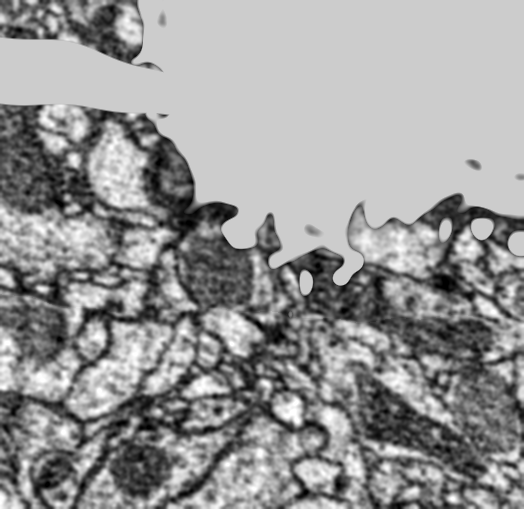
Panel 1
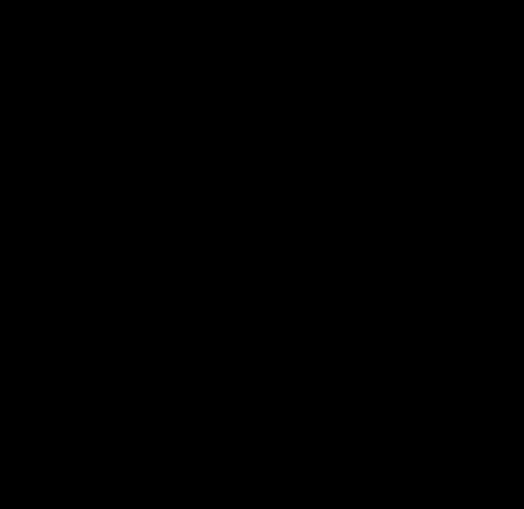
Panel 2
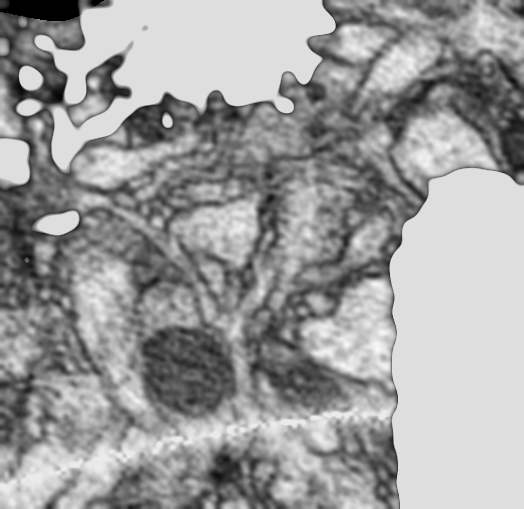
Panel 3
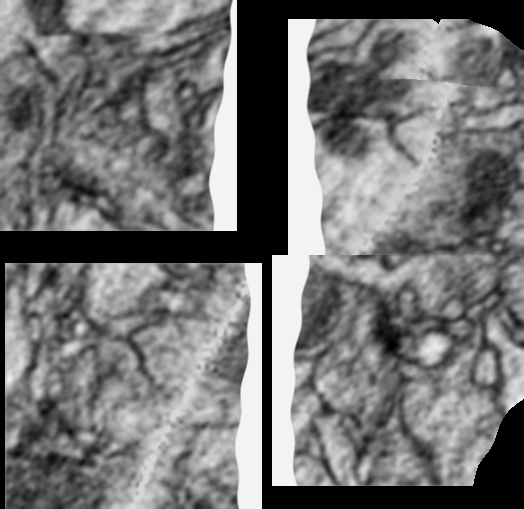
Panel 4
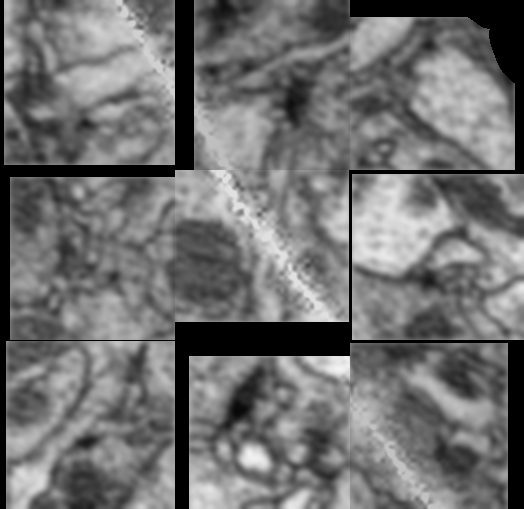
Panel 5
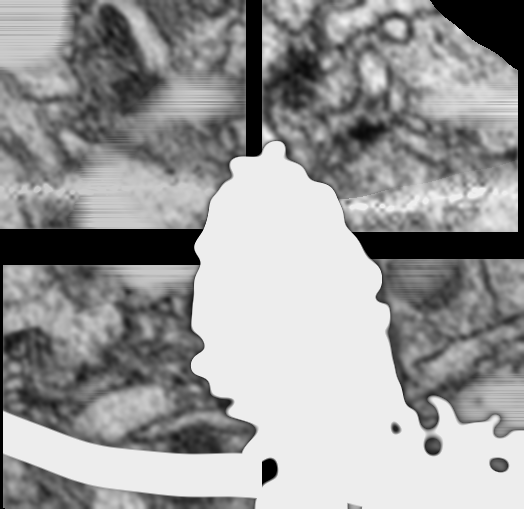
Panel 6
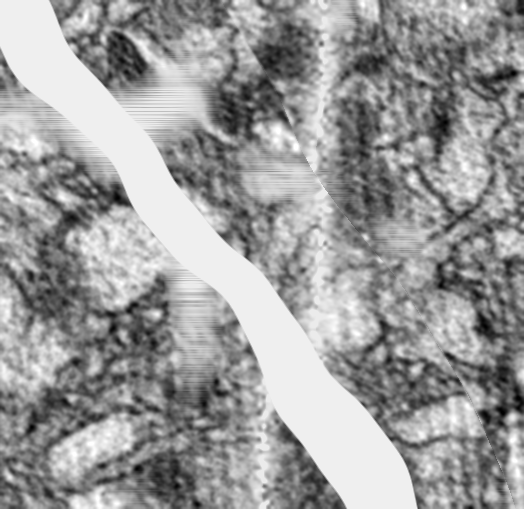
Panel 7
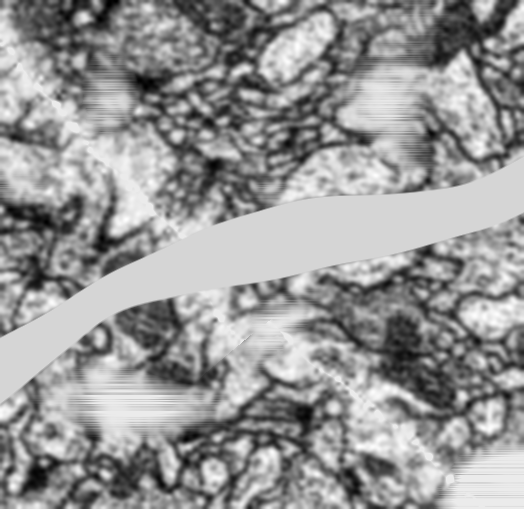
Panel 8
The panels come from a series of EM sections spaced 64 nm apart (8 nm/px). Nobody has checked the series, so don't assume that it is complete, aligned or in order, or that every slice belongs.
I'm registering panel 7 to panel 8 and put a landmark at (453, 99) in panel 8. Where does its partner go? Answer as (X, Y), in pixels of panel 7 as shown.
(1, 308)

